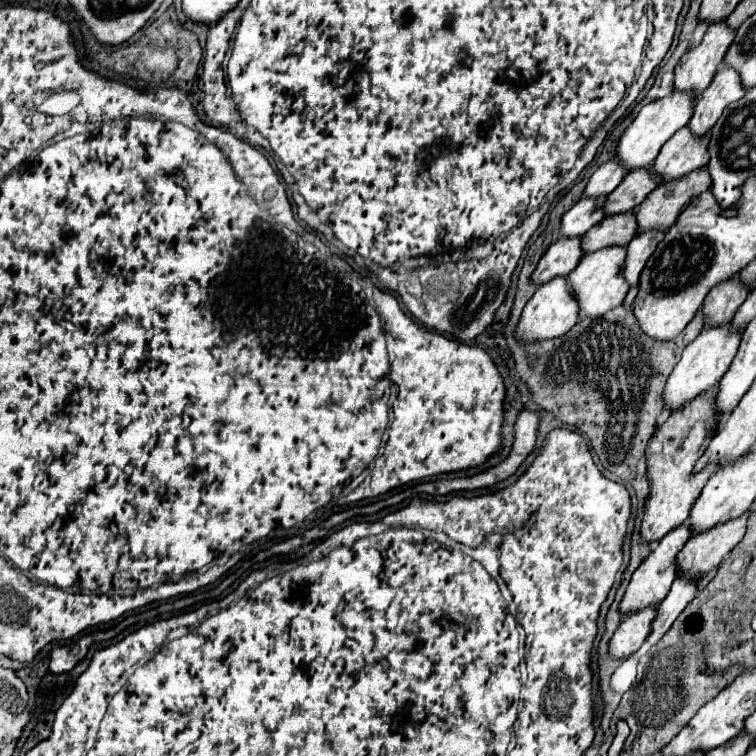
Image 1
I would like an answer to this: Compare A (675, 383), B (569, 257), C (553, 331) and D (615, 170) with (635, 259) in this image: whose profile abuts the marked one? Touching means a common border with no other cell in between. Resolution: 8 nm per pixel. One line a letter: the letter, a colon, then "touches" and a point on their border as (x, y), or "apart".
A: apart
B: apart
C: apart
D: apart

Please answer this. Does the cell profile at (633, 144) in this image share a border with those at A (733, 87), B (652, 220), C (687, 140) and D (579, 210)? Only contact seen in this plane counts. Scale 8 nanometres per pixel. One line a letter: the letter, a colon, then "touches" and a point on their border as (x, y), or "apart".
A: touches (693, 110)
B: apart
C: touches (667, 140)
D: apart

